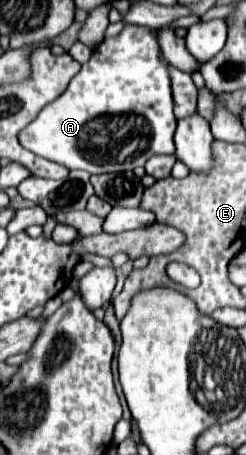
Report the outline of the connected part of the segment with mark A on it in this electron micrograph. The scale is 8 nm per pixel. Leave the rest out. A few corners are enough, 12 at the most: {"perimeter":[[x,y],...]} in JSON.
{"perimeter":[[146,26],[94,48],[20,134],[90,174],[174,154]]}

